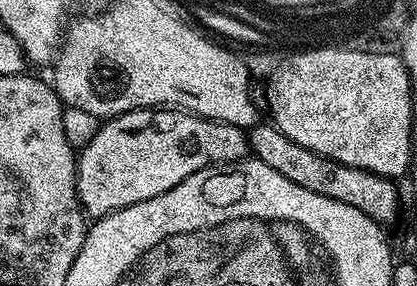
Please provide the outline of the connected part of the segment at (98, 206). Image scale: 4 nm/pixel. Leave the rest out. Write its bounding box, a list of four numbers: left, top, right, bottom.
[78,108,248,220]

